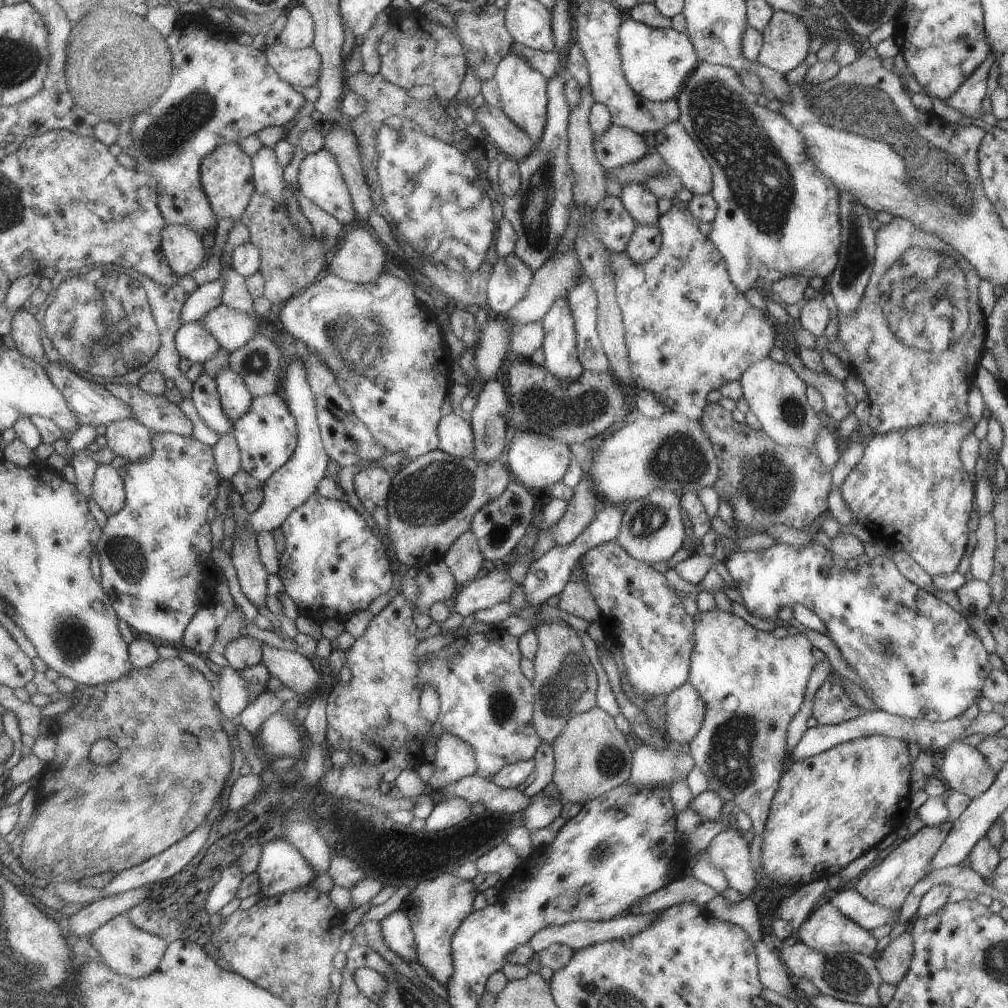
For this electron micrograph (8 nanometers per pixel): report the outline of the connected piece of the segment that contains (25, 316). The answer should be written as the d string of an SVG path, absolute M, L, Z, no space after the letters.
M28 311L17 312L12 324L12 338L27 358L45 365L48 359L41 342L41 323L43 322Z

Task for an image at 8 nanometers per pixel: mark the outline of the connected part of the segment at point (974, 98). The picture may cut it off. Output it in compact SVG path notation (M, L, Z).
M993 54L987 58L961 83L961 86L946 100L947 106L956 108L964 116L980 118L981 102L985 98L987 72L993 64Z

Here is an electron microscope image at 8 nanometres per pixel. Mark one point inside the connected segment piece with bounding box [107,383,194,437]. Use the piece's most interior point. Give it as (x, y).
(157, 412)

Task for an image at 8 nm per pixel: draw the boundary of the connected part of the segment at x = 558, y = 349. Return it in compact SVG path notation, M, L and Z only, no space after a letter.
M565 297L555 301L540 321L544 330L542 367L558 381L575 382L584 368L577 358L574 322Z

